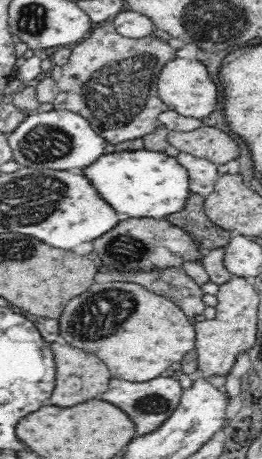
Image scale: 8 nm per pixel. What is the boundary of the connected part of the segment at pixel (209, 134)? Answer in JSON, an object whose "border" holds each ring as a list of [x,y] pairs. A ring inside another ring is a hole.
{"border":[[[204,125],[191,132],[169,130],[167,140],[178,151],[211,161],[216,166],[225,165],[240,153],[240,147],[228,134]]]}

